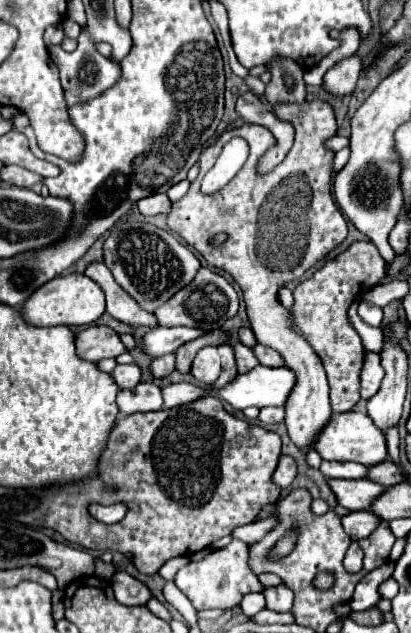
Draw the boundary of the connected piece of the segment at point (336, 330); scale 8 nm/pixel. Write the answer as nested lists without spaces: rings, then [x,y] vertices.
[[[369,240],[353,242],[347,250],[329,260],[309,280],[301,282],[293,290],[295,304],[291,312],[295,326],[301,330],[301,334],[323,362],[331,386],[331,408],[335,414],[353,410],[359,402],[359,372],[365,358],[361,338],[355,334],[347,320],[347,308],[363,292],[363,288],[373,288],[379,284],[379,280],[385,276],[385,268],[385,260]]]

